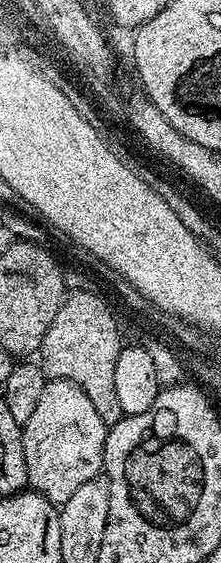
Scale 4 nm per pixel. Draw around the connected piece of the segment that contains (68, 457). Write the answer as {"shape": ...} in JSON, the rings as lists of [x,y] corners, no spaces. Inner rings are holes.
{"shape":[[[52,379],[46,382],[36,410],[32,412],[32,417],[28,417],[26,423],[21,424],[21,429],[29,490],[43,495],[48,502],[61,505],[68,501],[68,497],[72,497],[72,493],[76,493],[76,489],[80,489],[80,485],[84,485],[84,481],[92,481],[103,474],[102,458],[108,425],[100,421],[100,413],[96,413],[92,401],[88,401],[88,393],[84,393],[80,385],[67,379]]]}

